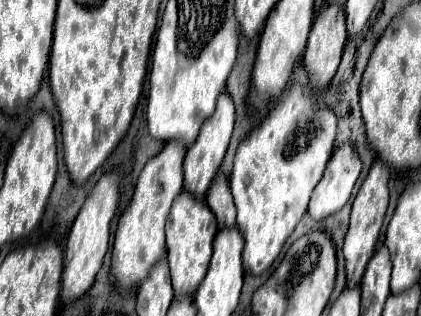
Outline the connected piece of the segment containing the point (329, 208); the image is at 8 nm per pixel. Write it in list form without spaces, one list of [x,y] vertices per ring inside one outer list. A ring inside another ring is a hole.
[[[344,143],[334,151],[308,205],[312,219],[320,221],[346,205],[362,169],[358,167],[358,163],[360,159],[352,143]]]

